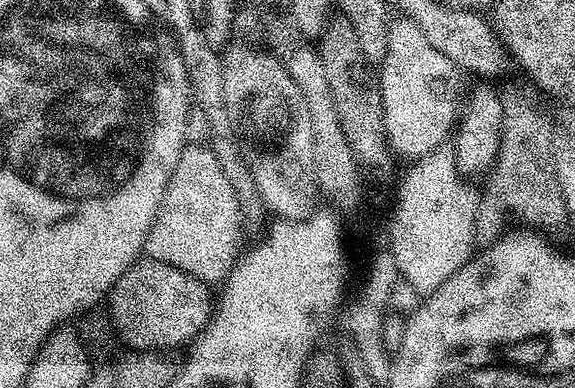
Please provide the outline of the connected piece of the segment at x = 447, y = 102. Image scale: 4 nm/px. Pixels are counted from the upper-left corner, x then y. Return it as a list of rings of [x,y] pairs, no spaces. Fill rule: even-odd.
[[[399,18],[387,29],[387,53],[383,63],[378,65],[377,79],[379,91],[383,94],[383,131],[387,133],[387,143],[396,157],[411,156],[418,158],[428,156],[452,135],[457,124],[457,113],[461,108],[459,80],[455,63],[441,50],[434,48],[421,34],[421,30],[412,20]]]

